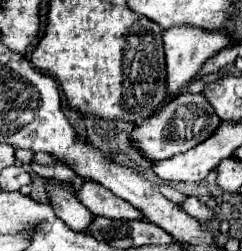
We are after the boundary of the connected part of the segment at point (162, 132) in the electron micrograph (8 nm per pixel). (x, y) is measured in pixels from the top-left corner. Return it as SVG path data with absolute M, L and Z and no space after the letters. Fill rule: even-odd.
M180 92L180 96L168 100L154 116L146 118L140 126L132 130L130 142L136 146L148 160L160 162L166 158L172 158L176 154L182 154L200 142L204 142L208 136L214 134L218 128L220 118L216 116L214 108L202 94L192 94L192 92Z

